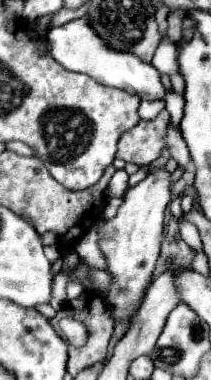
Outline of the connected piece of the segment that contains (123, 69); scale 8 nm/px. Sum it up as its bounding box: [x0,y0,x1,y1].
[48,17,168,101]

